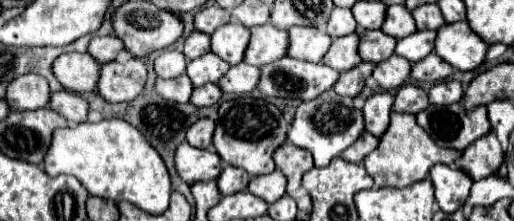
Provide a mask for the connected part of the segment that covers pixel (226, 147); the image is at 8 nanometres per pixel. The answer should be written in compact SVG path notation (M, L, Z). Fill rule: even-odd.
M246 95L224 101L220 105L220 117L216 121L216 131L214 131L214 147L224 163L240 167L248 171L252 177L258 177L264 173L272 173L276 169L272 153L286 141L288 137L286 133L288 133L288 123L276 105Z

